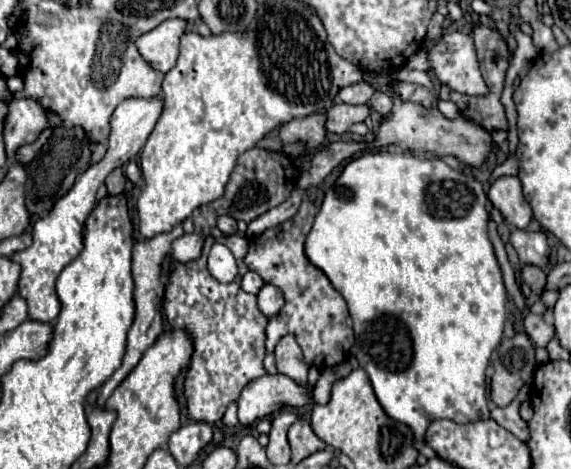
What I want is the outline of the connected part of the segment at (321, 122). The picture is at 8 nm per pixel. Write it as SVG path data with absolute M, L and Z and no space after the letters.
M310 114L306 118L294 118L280 126L282 144L290 142L308 142L308 152L318 148L326 136L326 114Z

